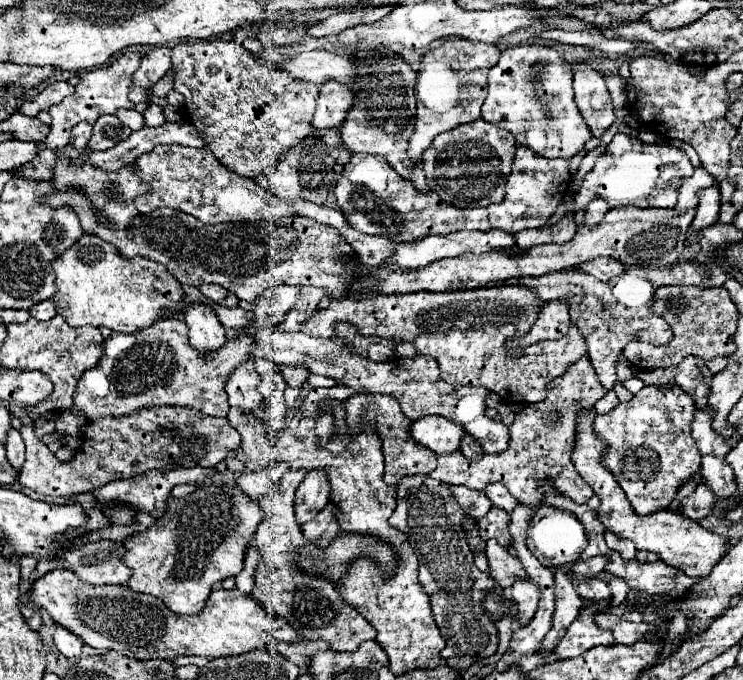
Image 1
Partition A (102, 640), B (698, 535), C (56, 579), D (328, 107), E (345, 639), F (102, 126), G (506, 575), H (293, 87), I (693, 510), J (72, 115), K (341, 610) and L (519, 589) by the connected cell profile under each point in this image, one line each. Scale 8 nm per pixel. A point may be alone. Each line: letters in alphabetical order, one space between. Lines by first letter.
A C
B
D
E K
F
G
H
I
J
L

